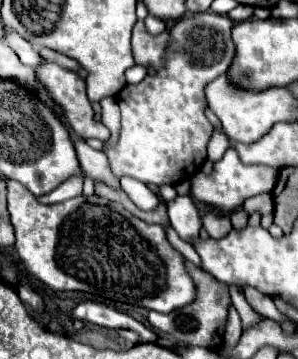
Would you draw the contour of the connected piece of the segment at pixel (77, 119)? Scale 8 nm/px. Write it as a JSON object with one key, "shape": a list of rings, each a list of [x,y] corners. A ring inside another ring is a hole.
{"shape":[[[42,60],[42,62],[38,64],[38,68],[36,68],[36,76],[38,76],[38,80],[42,82],[42,86],[48,90],[48,94],[54,98],[54,102],[62,108],[64,118],[68,120],[68,124],[72,126],[72,130],[74,130],[80,138],[84,138],[84,140],[88,140],[88,138],[98,138],[98,140],[102,140],[102,142],[106,142],[106,140],[110,138],[110,130],[108,130],[102,122],[94,120],[94,110],[92,110],[90,100],[88,100],[88,96],[86,96],[86,82],[84,82],[84,78],[80,78],[80,74],[76,74],[76,72],[72,72],[72,70],[66,70],[66,68],[62,68],[62,66],[54,64],[54,62]]]}

